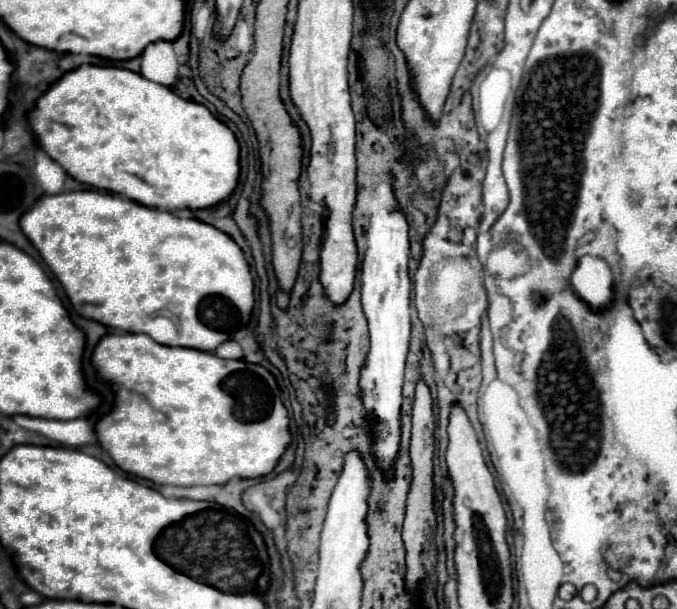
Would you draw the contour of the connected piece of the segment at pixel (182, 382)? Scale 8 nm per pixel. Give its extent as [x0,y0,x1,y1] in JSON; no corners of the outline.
[92,334,290,484]

